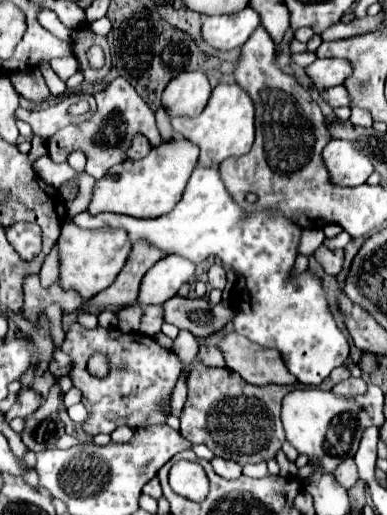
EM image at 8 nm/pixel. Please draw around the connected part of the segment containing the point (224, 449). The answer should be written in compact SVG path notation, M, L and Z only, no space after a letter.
M197 364L187 380L189 398L185 408L181 410L181 436L191 444L205 444L215 456L235 460L239 464L245 462L261 462L269 460L281 450L285 442L283 424L281 424L281 400L295 388L303 388L301 384L293 386L253 386L247 384L237 372L229 368L209 368Z

